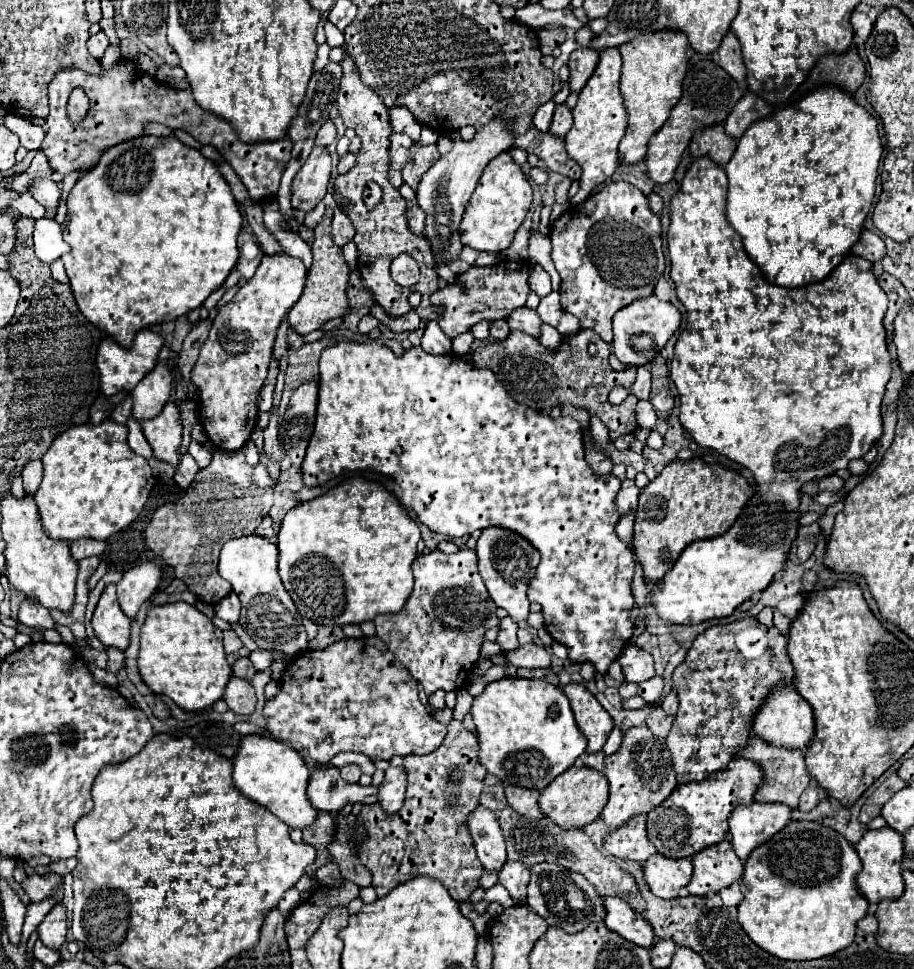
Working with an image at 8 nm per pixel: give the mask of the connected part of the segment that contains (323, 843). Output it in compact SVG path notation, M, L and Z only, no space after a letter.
M318 812L314 826L308 826L304 830L304 842L316 848L316 860L306 868L304 874L314 875L320 866L332 862L332 856L328 852L328 844L332 842L332 838L334 838L334 816L330 812Z

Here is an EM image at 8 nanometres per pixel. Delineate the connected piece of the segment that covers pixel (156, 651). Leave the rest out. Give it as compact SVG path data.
M186 602L152 606L140 632L138 672L154 694L172 698L182 710L196 712L210 708L222 698L232 676L222 648L222 630L206 618L196 606Z

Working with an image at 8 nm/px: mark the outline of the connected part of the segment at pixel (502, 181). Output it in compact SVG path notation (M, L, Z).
M508 152L496 156L482 172L482 178L466 204L462 222L460 222L460 240L464 246L470 246L480 252L502 252L512 244L512 238L520 224L524 222L532 204L532 186L524 176L522 168L512 160Z

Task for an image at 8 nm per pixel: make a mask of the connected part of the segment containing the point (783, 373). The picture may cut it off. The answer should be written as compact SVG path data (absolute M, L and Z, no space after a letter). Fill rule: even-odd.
M698 158L692 162L688 168L680 192L672 198L670 202L670 228L668 228L668 252L670 252L670 262L672 270L670 276L676 284L676 296L684 304L688 318L686 318L686 328L680 334L680 340L676 344L676 352L672 358L672 380L678 388L680 396L680 424L692 434L694 442L702 448L712 448L726 458L738 462L740 466L748 468L754 474L756 480L756 492L752 500L744 506L736 522L730 526L730 530L722 536L708 538L708 540L696 540L692 542L674 568L666 574L664 582L652 586L652 602L656 612L660 614L662 620L670 624L700 624L704 620L714 620L714 618L726 618L730 616L744 600L748 600L754 592L766 590L766 586L772 582L772 578L784 570L786 556L798 536L800 528L800 488L806 482L812 480L822 480L826 476L832 476L836 470L848 468L848 462L854 458L862 458L872 444L882 436L882 416L880 416L880 404L882 396L886 390L886 384L892 376L892 358L886 346L886 330L884 330L884 314L888 308L888 298L884 290L878 284L878 278L874 274L874 266L866 262L864 258L858 256L848 256L826 280L818 284L810 284L806 288L798 290L788 290L780 286L772 286L768 280L764 280L764 274L760 268L748 258L744 252L742 240L736 230L726 220L726 194L728 194L728 178L726 172L714 164L708 162L708 158Z

